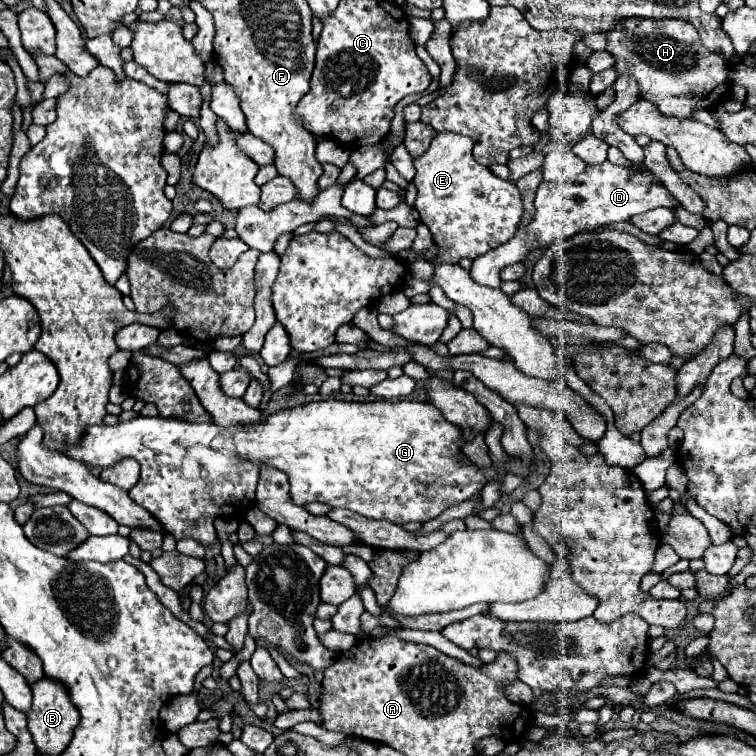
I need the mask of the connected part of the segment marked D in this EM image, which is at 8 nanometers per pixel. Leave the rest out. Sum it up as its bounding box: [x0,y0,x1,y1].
[470,160,680,288]

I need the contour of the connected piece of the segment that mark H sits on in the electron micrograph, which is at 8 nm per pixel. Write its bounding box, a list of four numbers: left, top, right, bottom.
[606,18,730,118]

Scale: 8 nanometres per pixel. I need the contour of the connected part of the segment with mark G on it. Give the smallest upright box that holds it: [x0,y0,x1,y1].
[66,400,498,546]

